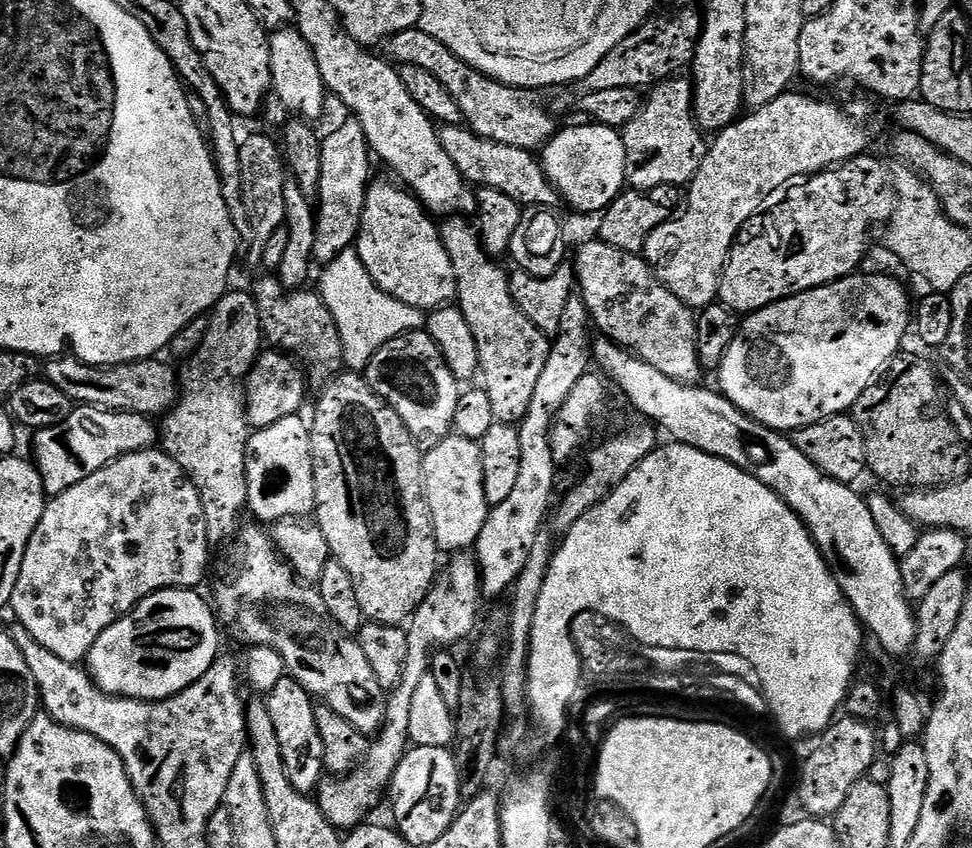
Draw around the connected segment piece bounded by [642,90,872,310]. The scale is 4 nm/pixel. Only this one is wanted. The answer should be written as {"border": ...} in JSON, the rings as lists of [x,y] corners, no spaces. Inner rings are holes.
{"border":[[[789,90],[782,93],[778,98],[774,98],[774,102],[763,104],[760,108],[749,111],[749,116],[747,116],[747,114],[741,115],[735,124],[730,125],[729,128],[719,133],[719,135],[713,139],[716,141],[711,141],[711,143],[708,144],[708,152],[704,156],[704,161],[698,170],[698,174],[692,180],[691,184],[687,185],[688,209],[686,209],[681,216],[673,215],[662,226],[658,226],[658,230],[654,230],[654,234],[650,234],[650,238],[644,243],[642,253],[644,259],[648,261],[649,266],[653,268],[661,282],[688,308],[699,310],[717,303],[720,294],[720,279],[724,273],[724,267],[728,265],[728,256],[732,253],[733,247],[737,243],[738,237],[736,237],[736,235],[743,230],[744,223],[746,223],[779,188],[784,190],[801,178],[814,176],[817,172],[826,172],[829,168],[839,168],[840,165],[845,164],[846,161],[852,160],[856,156],[863,156],[871,149],[868,147],[872,144],[872,120],[868,117],[866,109],[859,108],[856,104],[850,105],[849,108],[839,108],[838,105],[831,104],[828,100],[815,100],[812,96],[803,96],[802,93],[796,91],[797,90]]]}

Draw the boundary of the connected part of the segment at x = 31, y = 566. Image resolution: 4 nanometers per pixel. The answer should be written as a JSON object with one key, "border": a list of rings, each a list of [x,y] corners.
{"border":[[[156,446],[144,448],[141,452],[128,452],[107,464],[102,470],[78,482],[78,486],[70,486],[70,490],[51,497],[45,503],[42,518],[26,546],[26,558],[22,558],[22,570],[18,574],[18,586],[14,586],[10,612],[20,619],[19,627],[27,630],[34,638],[34,642],[50,650],[50,654],[58,654],[58,658],[79,665],[87,661],[94,642],[98,642],[98,638],[104,631],[115,620],[121,620],[123,616],[128,615],[147,596],[153,596],[155,592],[163,592],[165,588],[199,589],[201,587],[199,584],[203,582],[204,575],[208,572],[208,547],[210,547],[210,541],[202,498],[196,489],[196,484],[184,472],[180,463],[170,453]]]}

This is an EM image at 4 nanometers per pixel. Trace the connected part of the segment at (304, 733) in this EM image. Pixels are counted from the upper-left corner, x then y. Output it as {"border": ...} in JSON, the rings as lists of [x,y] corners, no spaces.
{"border":[[[285,678],[278,682],[278,686],[274,686],[274,690],[266,693],[266,699],[278,730],[278,742],[282,742],[282,762],[286,762],[286,774],[294,790],[305,794],[315,793],[325,779],[326,769],[313,696],[298,681]]]}

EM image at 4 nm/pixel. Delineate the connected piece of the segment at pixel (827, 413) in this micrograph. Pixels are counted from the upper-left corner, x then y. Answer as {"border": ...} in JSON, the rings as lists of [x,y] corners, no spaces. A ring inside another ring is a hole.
{"border":[[[860,275],[842,276],[832,284],[823,284],[821,288],[811,288],[798,293],[797,296],[788,296],[785,300],[779,300],[762,310],[745,315],[736,329],[734,342],[730,342],[730,350],[726,350],[726,358],[722,358],[722,366],[718,370],[718,377],[720,376],[718,388],[722,395],[734,406],[738,406],[738,410],[745,412],[751,420],[757,420],[764,427],[785,434],[795,434],[802,428],[829,420],[831,416],[845,415],[851,410],[858,402],[858,398],[862,398],[865,390],[871,384],[875,384],[884,375],[888,365],[896,359],[901,351],[900,343],[903,342],[904,335],[910,332],[910,321],[914,316],[913,301],[908,301],[907,290],[894,277]]]}

